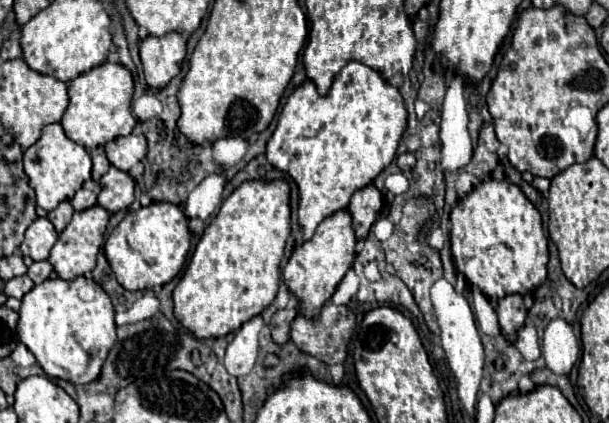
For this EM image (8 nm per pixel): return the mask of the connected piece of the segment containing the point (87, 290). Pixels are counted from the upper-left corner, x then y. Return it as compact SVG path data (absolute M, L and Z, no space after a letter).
M78 277L74 281L64 279L46 279L44 283L36 285L22 297L20 307L20 321L18 321L18 337L36 357L38 365L44 369L48 377L70 381L72 385L86 385L100 375L102 363L116 341L116 325L114 325L114 307L110 297L104 289L92 283L86 277Z

